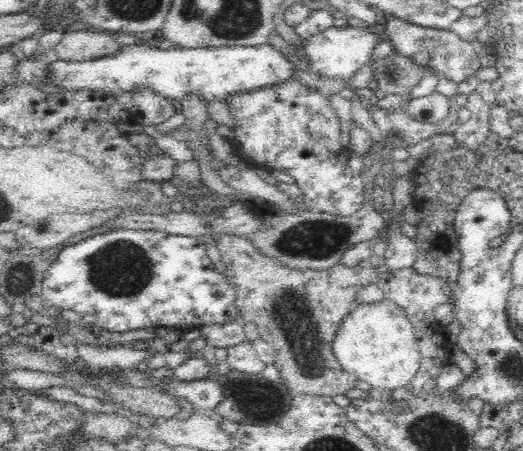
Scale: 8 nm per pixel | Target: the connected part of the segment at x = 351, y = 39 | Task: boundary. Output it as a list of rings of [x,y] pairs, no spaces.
[[[331,27],[308,40],[305,40],[303,49],[308,59],[310,73],[323,78],[341,79],[350,82],[365,64],[372,60],[376,46],[382,44],[382,37],[374,31],[360,27]]]

